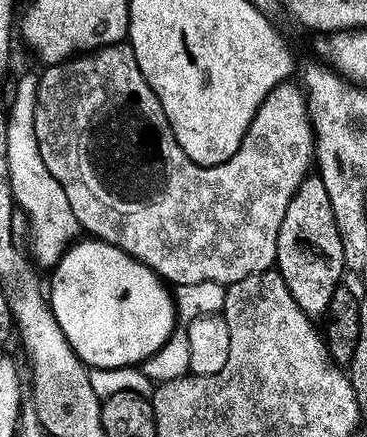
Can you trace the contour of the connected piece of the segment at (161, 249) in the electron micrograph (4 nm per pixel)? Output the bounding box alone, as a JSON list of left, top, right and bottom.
[35,44,316,286]

